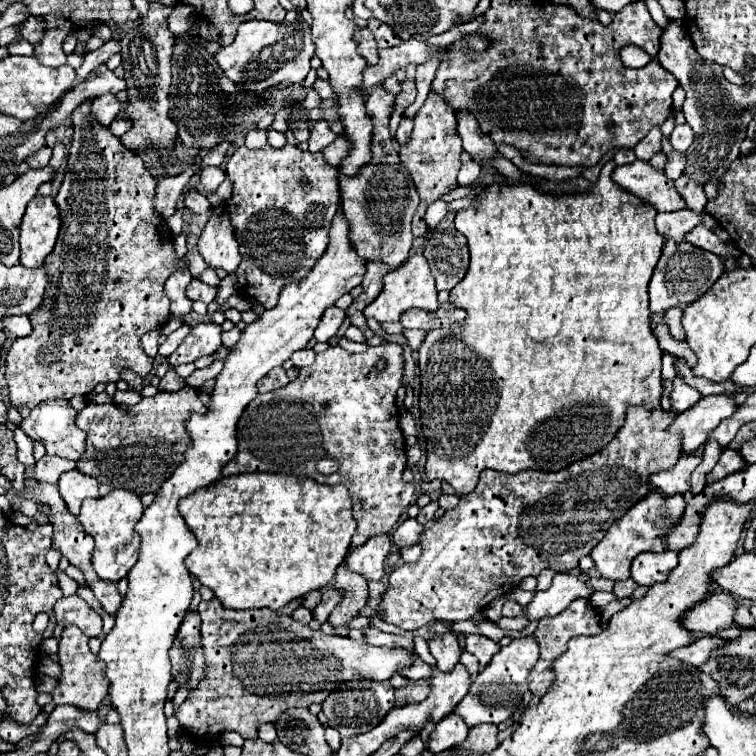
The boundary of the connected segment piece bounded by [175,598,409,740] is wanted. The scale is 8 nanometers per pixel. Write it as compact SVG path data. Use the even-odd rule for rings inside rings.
M217 598L209 600L209 602L201 602L199 608L197 608L203 624L201 624L201 644L203 644L203 656L207 660L207 676L205 680L199 682L197 690L189 692L187 700L183 702L183 706L177 710L177 718L181 722L181 726L193 734L195 738L195 732L225 732L225 730L235 730L239 732L245 740L249 738L257 738L257 726L263 724L263 722L273 722L281 712L285 712L285 708L309 708L313 702L323 702L327 698L329 692L333 692L333 688L337 688L337 684L345 682L345 680L351 680L351 676L359 674L359 676L369 676L371 680L375 682L385 682L391 678L391 674L399 672L401 668L405 668L405 664L409 664L409 652L401 652L401 648L377 648L377 646L371 646L363 640L351 640L351 638L345 638L345 636L337 636L337 634L325 634L325 632L315 632L311 630L309 626L301 626L297 620L293 620L291 616L287 614L279 614L279 612L273 612L273 610L267 610L267 608L261 608L261 610L229 610L229 608L223 608L221 602Z

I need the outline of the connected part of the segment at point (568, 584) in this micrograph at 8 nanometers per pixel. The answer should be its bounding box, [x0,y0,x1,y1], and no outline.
[527,574,595,620]

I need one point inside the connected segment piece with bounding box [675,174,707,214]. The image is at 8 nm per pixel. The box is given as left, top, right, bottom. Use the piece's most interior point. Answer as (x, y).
(692, 191)

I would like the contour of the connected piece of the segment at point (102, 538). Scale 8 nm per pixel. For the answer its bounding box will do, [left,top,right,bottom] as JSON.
[77,490,143,582]

